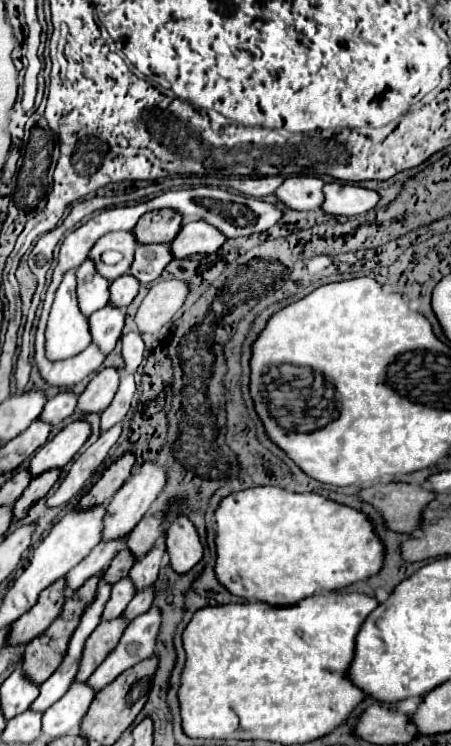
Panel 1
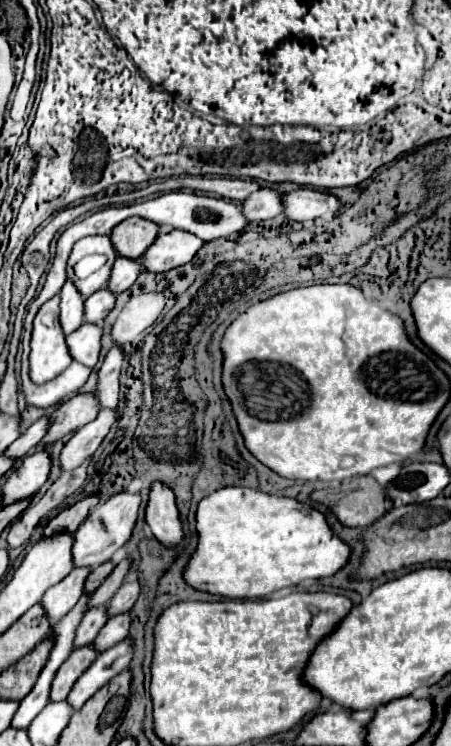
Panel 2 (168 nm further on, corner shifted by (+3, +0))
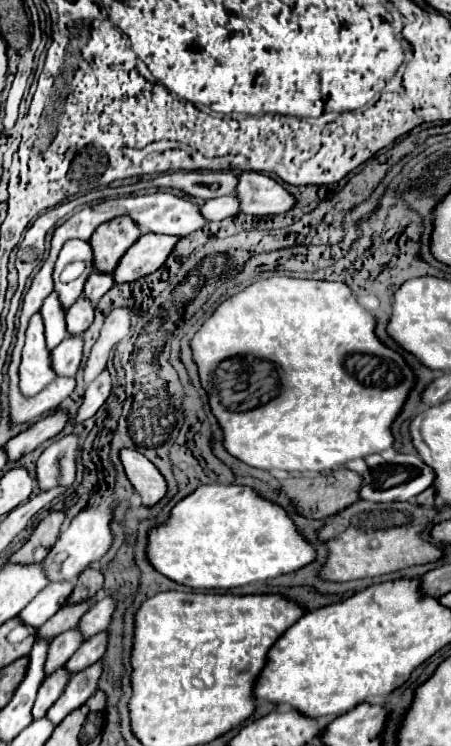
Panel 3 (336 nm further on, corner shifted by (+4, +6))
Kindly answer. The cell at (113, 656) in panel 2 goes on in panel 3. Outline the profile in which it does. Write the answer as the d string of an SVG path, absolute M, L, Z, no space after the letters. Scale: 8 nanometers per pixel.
M97 661L97 663L89 665L87 669L83 669L81 673L73 675L71 681L67 683L63 695L47 711L47 717L55 725L59 725L61 719L65 719L73 709L81 707L97 691L97 683L99 683L101 673L103 673L103 663Z

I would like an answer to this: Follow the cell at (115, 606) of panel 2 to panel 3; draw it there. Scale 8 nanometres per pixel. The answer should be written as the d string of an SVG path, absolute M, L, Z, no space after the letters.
M105 595L81 617L79 629L85 633L85 639L99 633L99 631L105 631L109 627L115 607L117 607L117 601L111 595Z

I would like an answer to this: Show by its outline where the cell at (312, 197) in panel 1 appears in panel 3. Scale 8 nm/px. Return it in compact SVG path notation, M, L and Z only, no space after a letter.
M237 195L209 199L201 207L201 213L205 213L205 217L209 217L209 221L223 221L227 217L235 217L241 213L241 201Z

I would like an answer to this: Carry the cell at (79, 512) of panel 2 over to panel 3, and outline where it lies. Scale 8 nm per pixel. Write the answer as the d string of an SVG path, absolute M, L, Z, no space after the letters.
M65 511L49 513L37 525L37 529L31 535L31 539L17 553L13 553L9 561L13 561L13 563L43 561L47 557L47 553L51 551L51 547L55 545L55 541L59 539L59 531L61 531L63 521L65 521Z

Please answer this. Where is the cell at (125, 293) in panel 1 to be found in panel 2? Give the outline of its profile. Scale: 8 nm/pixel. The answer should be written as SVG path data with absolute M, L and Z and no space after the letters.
M102 289L90 295L84 303L84 321L100 325L104 317L110 313L110 309L114 307L114 299L116 299L114 293L110 293L108 289Z

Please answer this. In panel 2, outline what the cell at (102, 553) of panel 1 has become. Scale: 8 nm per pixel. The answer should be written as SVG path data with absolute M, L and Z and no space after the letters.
M88 567L72 569L58 585L54 585L54 587L50 587L50 591L46 591L40 605L44 607L50 621L62 619L74 607L74 603L78 603L78 599L84 593L84 581L86 581L88 573L90 573Z

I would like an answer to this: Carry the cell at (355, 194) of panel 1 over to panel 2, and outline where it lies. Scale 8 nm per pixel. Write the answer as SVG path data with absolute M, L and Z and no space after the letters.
M306 187L290 193L280 193L280 199L284 205L282 215L300 223L314 221L318 217L330 217L340 209L340 201L334 195Z

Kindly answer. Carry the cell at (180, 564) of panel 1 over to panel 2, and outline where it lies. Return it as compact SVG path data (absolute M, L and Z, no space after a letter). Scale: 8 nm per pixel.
M154 481L150 487L150 497L146 503L146 523L160 543L172 547L182 541L182 523L178 517L174 493L160 481Z

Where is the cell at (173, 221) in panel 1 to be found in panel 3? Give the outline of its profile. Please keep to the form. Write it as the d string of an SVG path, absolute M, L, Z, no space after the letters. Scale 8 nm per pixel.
M115 217L105 225L97 227L97 233L89 239L95 251L97 269L105 269L105 273L113 271L119 265L123 253L141 237L139 227L129 217Z

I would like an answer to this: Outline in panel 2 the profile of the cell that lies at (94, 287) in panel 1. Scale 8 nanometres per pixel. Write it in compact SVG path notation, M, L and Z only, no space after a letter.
M66 281L60 291L60 323L64 329L64 335L70 335L82 325L84 315L84 299L72 285L72 281Z

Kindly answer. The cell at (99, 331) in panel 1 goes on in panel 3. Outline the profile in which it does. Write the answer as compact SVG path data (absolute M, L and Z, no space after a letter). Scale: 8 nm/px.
M65 337L53 351L53 369L61 377L73 377L83 359L83 337Z

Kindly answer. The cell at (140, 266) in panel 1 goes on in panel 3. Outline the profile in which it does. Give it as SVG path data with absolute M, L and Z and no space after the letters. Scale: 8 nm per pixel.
M93 269L93 277L89 277L89 281L85 283L83 297L87 297L93 303L97 303L113 285L115 285L113 273L101 273L101 271L95 271Z

